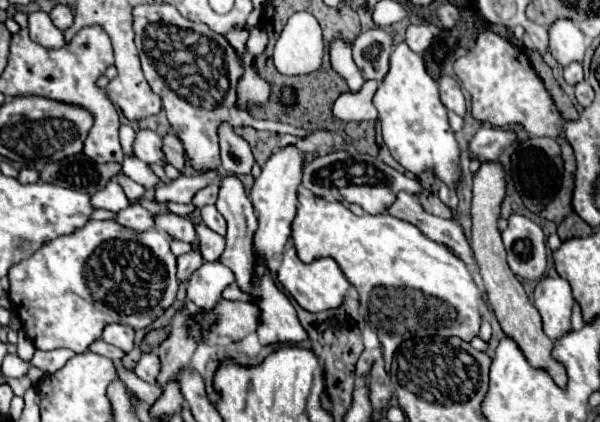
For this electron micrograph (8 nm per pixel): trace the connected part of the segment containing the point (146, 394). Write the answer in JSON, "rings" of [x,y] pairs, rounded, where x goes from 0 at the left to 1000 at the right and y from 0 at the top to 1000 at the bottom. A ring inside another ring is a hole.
{"rings":[[[202,863],[195,867],[195,882],[198,882],[198,896],[212,910],[212,919],[218,919],[218,924],[228,934],[228,943],[232,943],[232,948],[238,948],[238,953],[245,953],[245,957],[255,957],[255,948],[262,948],[262,943],[265,943],[268,924],[265,924],[265,915],[262,915],[262,910],[258,910],[258,915],[252,915],[252,910],[238,905],[238,900],[235,900],[235,896],[228,896],[218,877],[208,877]]]}

